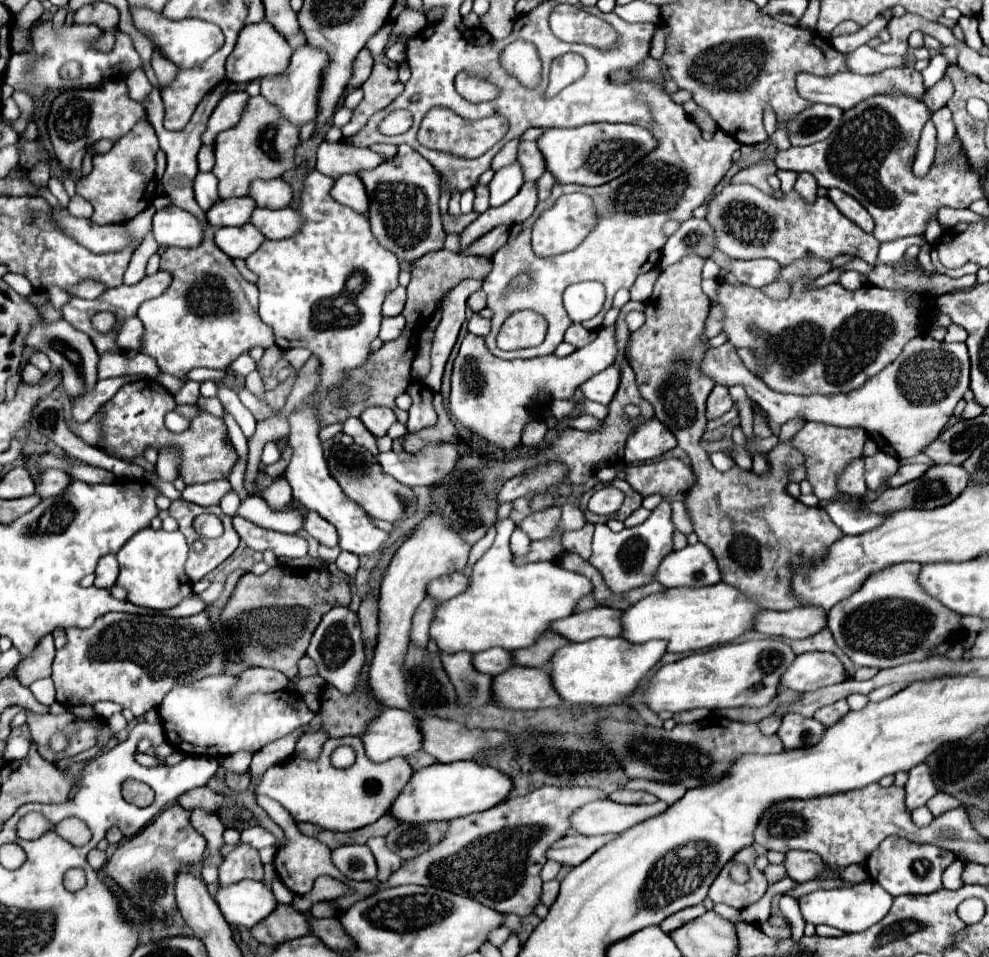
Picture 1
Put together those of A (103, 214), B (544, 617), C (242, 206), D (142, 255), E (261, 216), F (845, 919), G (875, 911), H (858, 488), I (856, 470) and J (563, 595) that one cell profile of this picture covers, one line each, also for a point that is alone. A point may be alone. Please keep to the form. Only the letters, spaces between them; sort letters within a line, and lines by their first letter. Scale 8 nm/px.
A
B J
C
D
E
F G
H I

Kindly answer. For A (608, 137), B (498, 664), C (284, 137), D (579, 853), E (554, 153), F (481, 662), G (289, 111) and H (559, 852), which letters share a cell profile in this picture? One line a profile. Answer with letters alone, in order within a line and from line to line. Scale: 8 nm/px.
A E
B F
C
D H
G

